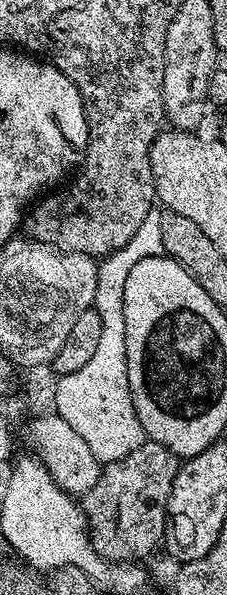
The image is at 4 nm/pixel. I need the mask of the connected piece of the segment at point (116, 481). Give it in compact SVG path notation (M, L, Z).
M153 441L140 444L128 457L103 466L100 481L92 485L87 495L81 496L80 506L86 515L86 525L96 553L111 565L134 565L146 559L163 542L166 534L166 506L172 493L180 460L164 445Z

